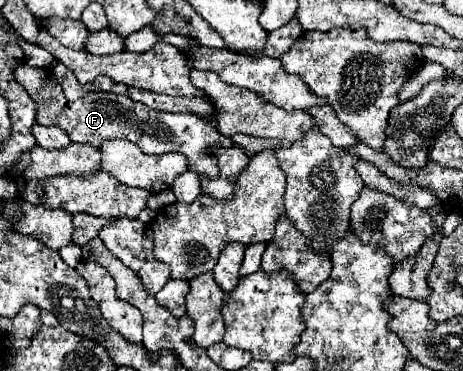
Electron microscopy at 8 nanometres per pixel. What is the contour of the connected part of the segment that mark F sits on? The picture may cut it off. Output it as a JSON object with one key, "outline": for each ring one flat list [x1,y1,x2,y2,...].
{"outline":[[20,65,16,71,16,81,28,91,32,101,38,107,36,121,40,125,58,125,62,127,72,141,76,143,88,143,96,149,110,139,128,139,136,143,142,153,168,153,178,151,188,157,190,171,194,171,200,177,216,177,218,173,218,161,214,155,210,155,210,149,214,147,232,147,234,143,220,135,210,123,196,117,194,113,164,113,148,109,142,103,132,101,126,95,116,93,98,93,86,95,78,101,68,101,60,89,60,83,56,77,52,77,52,69,38,69,30,65]]}

